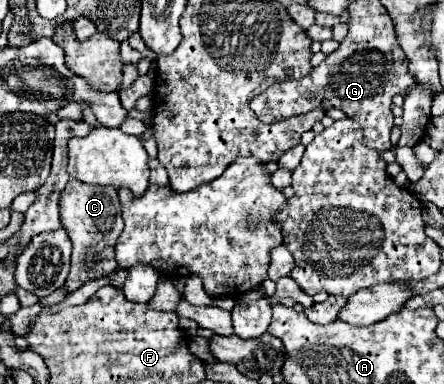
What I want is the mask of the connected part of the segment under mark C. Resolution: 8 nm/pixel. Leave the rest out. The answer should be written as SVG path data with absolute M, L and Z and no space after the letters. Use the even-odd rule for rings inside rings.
M72 178L64 190L64 196L60 198L60 220L74 244L72 268L64 284L66 294L76 292L90 280L110 276L120 268L114 258L114 246L124 228L124 220L120 212L118 192L114 186L88 186Z

